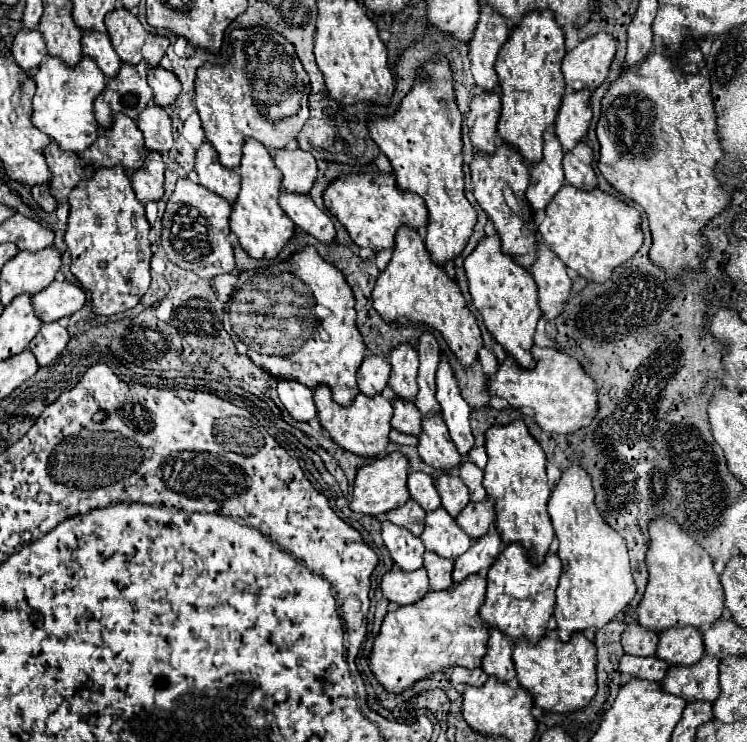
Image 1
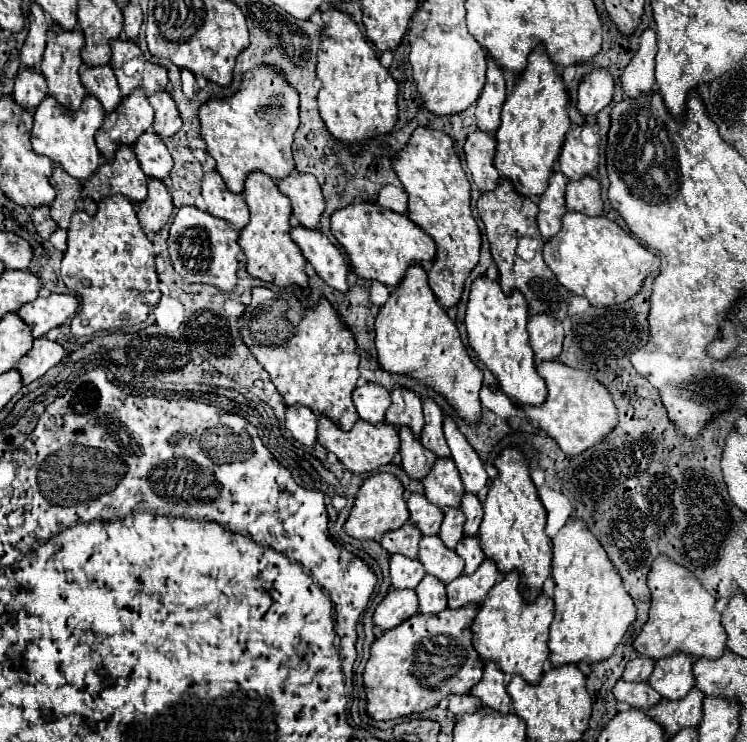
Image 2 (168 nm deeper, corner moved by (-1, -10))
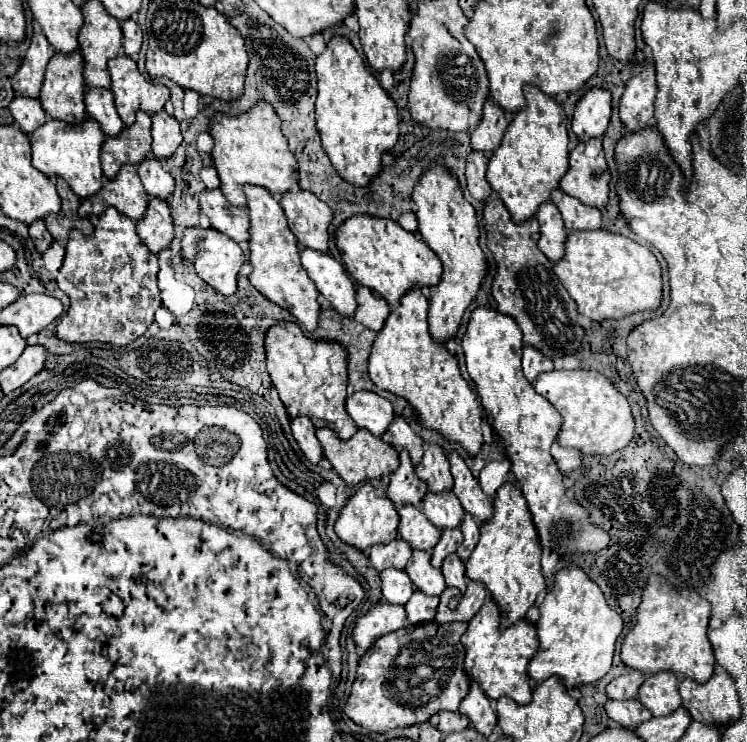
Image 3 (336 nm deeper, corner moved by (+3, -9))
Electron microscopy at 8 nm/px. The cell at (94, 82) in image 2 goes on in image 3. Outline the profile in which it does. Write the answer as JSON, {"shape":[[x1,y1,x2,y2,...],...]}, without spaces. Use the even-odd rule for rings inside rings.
{"shape":[[88,90,86,92,86,112,96,120,102,132,110,138,118,136,124,130,124,124,116,112,114,96,110,90]]}

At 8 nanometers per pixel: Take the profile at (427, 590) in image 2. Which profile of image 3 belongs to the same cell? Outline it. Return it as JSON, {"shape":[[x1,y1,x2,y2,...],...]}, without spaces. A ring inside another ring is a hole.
{"shape":[[416,590,404,608,406,608,406,622,410,626,420,626,434,620,438,598,428,598,426,594,420,594,420,590]]}

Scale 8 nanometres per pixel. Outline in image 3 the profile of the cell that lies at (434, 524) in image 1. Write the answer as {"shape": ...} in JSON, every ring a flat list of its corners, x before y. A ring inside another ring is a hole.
{"shape":[[424,550,412,552,412,558,408,560,404,570,410,576,412,584,426,596,440,596,446,588,446,582,440,570,430,564,430,552,424,552]]}

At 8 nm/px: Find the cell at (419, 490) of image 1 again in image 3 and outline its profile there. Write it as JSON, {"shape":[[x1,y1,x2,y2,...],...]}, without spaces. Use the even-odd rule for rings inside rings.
{"shape":[[416,506,400,508,398,532,400,538,412,546,412,550,432,550,442,534,440,530,436,530,436,526,428,522,428,518]]}

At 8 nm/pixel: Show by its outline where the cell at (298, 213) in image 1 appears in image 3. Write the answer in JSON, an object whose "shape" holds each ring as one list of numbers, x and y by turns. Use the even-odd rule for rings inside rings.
{"shape":[[302,250,302,266,316,284,318,292,332,304,332,308,344,318,354,318,356,292,344,266,330,254,316,254,314,250]]}

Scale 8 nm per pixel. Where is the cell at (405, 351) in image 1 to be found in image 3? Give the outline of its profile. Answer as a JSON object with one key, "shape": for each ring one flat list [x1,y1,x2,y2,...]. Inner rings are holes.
{"shape":[[396,416,392,426,388,428,388,432,384,434,382,438,386,444,394,446,396,450,408,450,410,458,412,458,412,464,418,466,420,460,422,460,422,454,424,454,424,448,422,448,422,440,412,432,412,428,408,426,408,422,402,418,402,416]]}

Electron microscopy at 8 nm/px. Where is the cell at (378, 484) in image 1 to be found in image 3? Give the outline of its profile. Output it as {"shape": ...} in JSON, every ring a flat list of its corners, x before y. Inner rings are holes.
{"shape":[[364,484,340,510,334,532,342,542,364,552,374,544,388,544,398,538,398,512,394,510,394,504,388,496,376,496,374,488,370,484]]}

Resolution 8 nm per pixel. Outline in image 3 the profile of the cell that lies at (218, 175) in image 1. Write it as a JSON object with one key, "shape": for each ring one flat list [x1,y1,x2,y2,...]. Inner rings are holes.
{"shape":[[204,190,200,194,200,212,208,216,210,228,226,234,234,242,242,244,250,238,250,220,246,208,236,208,228,204,224,194,216,190]]}

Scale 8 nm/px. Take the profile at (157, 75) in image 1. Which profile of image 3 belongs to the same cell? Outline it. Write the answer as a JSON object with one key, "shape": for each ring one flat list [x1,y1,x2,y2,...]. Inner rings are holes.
{"shape":[[164,110,160,114,152,114,152,138,152,154,156,156,156,160,170,158,182,142,176,118,168,116]]}

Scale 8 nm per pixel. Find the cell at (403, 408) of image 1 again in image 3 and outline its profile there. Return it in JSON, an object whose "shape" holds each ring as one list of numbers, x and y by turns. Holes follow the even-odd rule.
{"shape":[[400,452,400,466,398,470,390,476,390,486,386,490,386,496,398,504,398,506,420,506,424,496,428,494,428,488,420,478,416,478,414,466,408,458,408,454]]}

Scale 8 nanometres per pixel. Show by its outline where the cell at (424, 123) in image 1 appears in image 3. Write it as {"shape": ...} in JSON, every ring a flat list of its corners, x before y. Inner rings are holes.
{"shape":[[432,166,428,174,424,174,414,188,412,200,416,204,418,232,422,240,432,248,432,252,442,262,442,278,438,286,430,288,430,310,428,310,428,326,432,340,438,344,446,344,450,338,458,334,462,316,466,308,478,294,482,278,486,276,486,256,478,244,478,220,472,204,462,196,460,184,448,170,442,166]]}

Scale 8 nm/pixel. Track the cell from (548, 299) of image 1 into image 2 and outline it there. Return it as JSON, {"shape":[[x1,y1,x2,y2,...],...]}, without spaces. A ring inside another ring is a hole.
{"shape":[[550,313,532,315,528,319,528,333,530,343,536,355,536,361,550,361,556,359,562,351,564,341,564,325]]}

